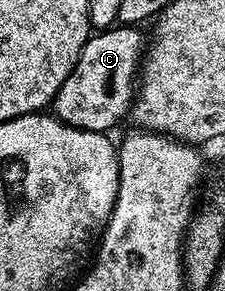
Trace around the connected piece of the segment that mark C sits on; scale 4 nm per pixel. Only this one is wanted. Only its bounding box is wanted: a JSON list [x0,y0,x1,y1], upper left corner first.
[53,24,144,134]

